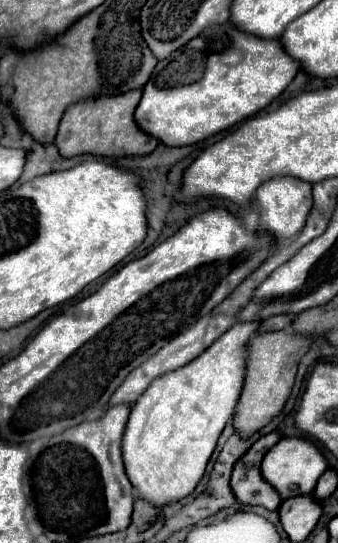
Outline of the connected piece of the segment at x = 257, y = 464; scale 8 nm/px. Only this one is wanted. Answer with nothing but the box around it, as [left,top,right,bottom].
[231,430,281,510]

